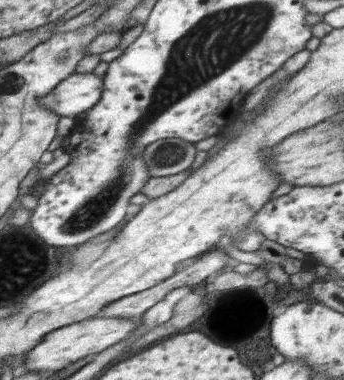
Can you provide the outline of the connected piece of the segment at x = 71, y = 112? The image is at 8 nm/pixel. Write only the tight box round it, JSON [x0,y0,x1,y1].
[40,72,103,118]

